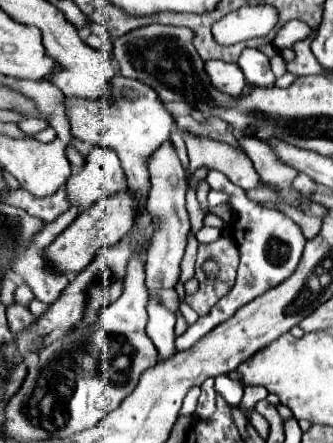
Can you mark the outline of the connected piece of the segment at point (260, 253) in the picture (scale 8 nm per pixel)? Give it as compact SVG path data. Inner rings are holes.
M209 170L205 180L213 190L221 190L229 196L229 204L231 204L233 214L235 214L231 230L233 230L233 238L235 238L235 242L239 246L239 252L241 252L241 262L239 262L239 268L237 268L235 286L211 308L211 312L207 316L199 318L195 324L191 324L187 328L187 332L183 336L175 338L175 350L177 352L187 350L191 344L195 344L199 338L203 338L211 328L225 322L243 304L255 300L257 296L265 294L273 286L287 280L295 272L295 268L299 264L299 258L303 254L303 246L305 246L305 236L303 236L301 228L291 218L287 218L279 210L269 210L261 204L251 202L247 198L245 190L231 184L225 174L221 174L217 170Z

